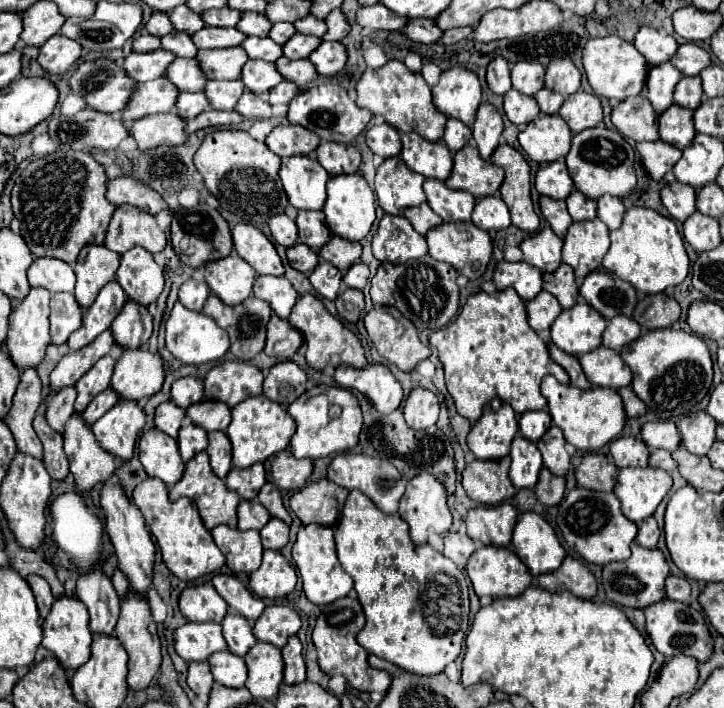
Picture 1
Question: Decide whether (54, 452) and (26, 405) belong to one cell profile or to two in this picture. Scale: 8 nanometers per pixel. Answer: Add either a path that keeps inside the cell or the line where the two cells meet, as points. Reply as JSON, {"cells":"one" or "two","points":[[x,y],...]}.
{"cells":"two","points":[[41,409],[36,413],[32,425],[44,448],[42,461]]}

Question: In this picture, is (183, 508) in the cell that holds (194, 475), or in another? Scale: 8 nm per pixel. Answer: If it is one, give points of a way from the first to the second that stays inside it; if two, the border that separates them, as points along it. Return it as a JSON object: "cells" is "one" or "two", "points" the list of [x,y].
{"cells":"two","points":[[169,488],[169,498],[172,501],[187,497],[197,505],[199,516],[201,516],[205,528],[211,531]]}

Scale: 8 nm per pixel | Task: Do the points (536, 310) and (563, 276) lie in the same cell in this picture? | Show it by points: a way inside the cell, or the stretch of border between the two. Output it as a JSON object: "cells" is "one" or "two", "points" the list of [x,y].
{"cells":"two","points":[[542,290],[550,292],[555,298],[557,298],[559,304],[562,306],[562,309]]}

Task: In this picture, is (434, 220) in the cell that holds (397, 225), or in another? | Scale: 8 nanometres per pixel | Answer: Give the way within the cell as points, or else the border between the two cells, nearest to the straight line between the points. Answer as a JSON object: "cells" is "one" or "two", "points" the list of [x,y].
{"cells":"two","points":[[403,214],[405,215],[405,218],[407,218],[407,220],[411,222],[411,226],[413,226],[413,228],[419,234],[424,235]]}

